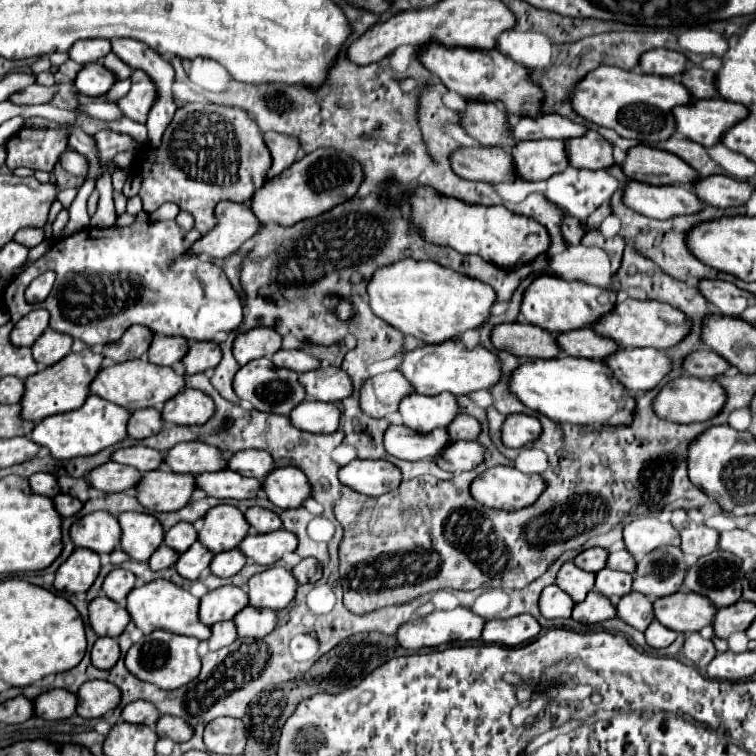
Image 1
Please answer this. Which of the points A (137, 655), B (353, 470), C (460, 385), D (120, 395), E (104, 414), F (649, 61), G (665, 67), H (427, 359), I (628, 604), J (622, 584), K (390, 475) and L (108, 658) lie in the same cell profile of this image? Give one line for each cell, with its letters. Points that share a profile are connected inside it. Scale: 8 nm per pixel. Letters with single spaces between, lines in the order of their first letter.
A
B K
C H
D
E
F G
I
J
L

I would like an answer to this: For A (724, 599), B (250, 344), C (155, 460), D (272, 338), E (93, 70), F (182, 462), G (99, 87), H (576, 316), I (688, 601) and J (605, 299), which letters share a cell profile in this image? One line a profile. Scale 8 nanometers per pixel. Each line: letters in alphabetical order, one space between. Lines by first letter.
A
B D
C
E G
F
H J
I

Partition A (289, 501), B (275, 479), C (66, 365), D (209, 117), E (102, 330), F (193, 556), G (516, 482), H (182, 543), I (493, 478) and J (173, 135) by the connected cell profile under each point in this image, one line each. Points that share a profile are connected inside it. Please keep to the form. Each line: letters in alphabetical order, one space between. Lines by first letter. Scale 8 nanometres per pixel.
A B
C
D J
E
F
G I
H

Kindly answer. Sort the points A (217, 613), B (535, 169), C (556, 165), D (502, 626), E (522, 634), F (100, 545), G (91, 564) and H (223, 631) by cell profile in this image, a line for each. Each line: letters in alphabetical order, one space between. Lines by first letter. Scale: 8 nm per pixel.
A
B C
D E
F
G
H

